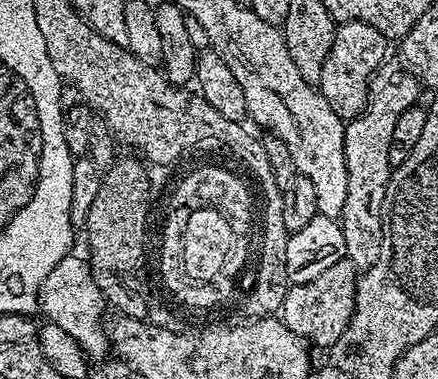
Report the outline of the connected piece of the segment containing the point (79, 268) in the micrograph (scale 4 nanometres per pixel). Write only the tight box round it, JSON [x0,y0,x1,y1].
[40,254,108,358]

